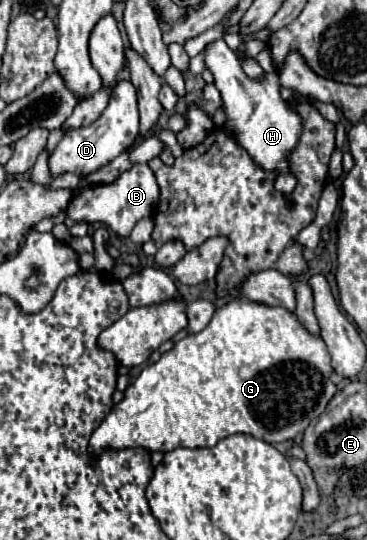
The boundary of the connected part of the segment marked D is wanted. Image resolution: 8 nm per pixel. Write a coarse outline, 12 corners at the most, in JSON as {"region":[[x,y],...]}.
{"region":[[113,86],[93,124],[65,132],[49,156],[55,178],[89,176],[139,134],[137,90]]}

